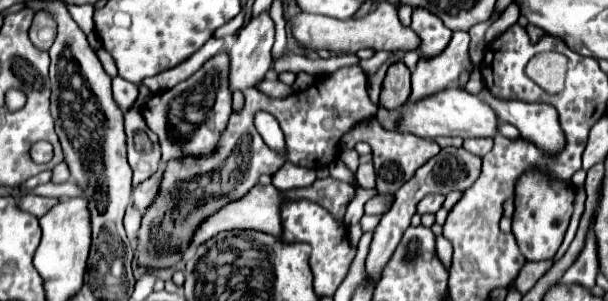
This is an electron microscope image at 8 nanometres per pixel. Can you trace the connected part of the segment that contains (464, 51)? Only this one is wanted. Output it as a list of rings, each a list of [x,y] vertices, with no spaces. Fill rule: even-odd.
[[[457,32],[453,34],[449,46],[441,54],[421,58],[417,62],[417,68],[411,74],[413,92],[409,102],[419,102],[423,98],[429,98],[431,94],[443,92],[451,88],[463,72],[473,74],[475,70],[479,70],[479,66],[471,62],[469,40],[469,34]]]

